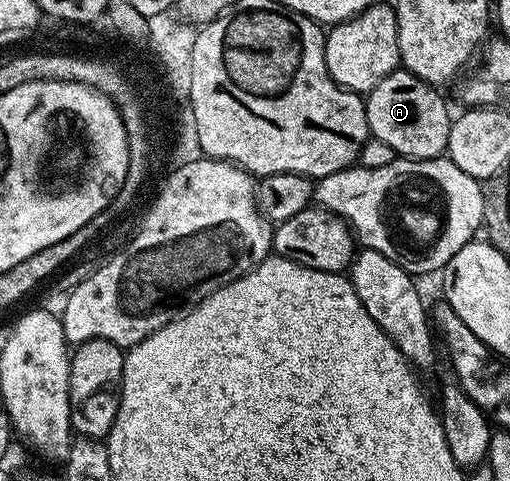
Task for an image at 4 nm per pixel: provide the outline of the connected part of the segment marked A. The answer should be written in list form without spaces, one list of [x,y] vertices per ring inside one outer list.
[[[404,68],[392,71],[364,98],[371,135],[384,140],[384,144],[388,144],[395,155],[403,158],[428,160],[443,157],[446,154],[452,113],[446,107],[442,93],[439,87],[431,86]]]

